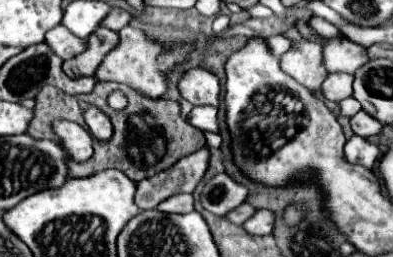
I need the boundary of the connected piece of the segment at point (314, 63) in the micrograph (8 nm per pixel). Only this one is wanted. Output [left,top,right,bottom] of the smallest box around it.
[279,26,327,92]

